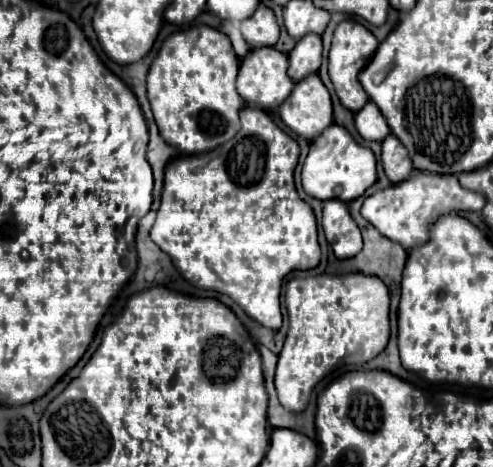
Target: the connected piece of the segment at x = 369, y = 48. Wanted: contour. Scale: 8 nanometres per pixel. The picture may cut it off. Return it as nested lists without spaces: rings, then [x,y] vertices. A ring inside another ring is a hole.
[[[349,19],[341,21],[333,33],[333,43],[331,43],[331,51],[329,51],[329,77],[333,81],[339,101],[343,103],[343,107],[347,107],[353,113],[357,113],[357,109],[361,109],[361,105],[365,105],[365,101],[369,101],[357,75],[371,61],[377,45],[379,45],[379,41],[373,37],[373,33],[357,21],[349,21]]]

